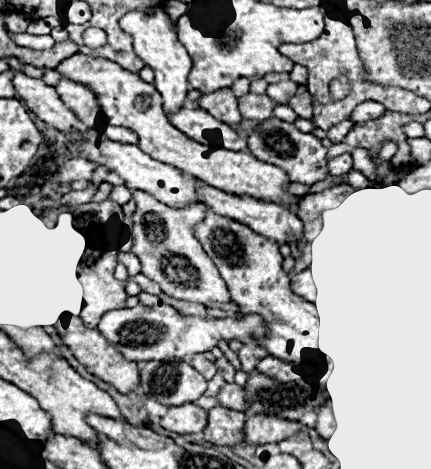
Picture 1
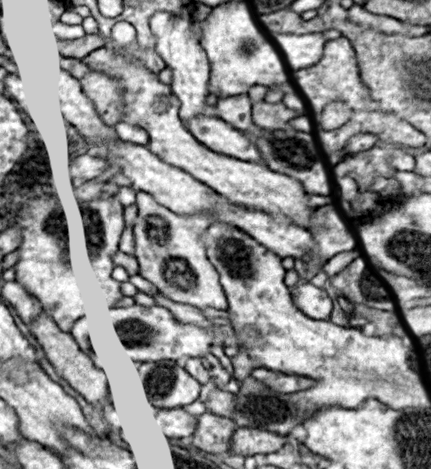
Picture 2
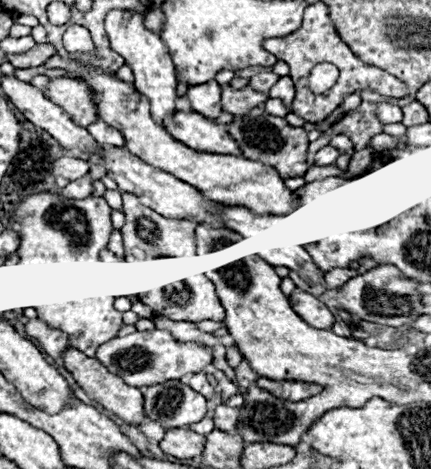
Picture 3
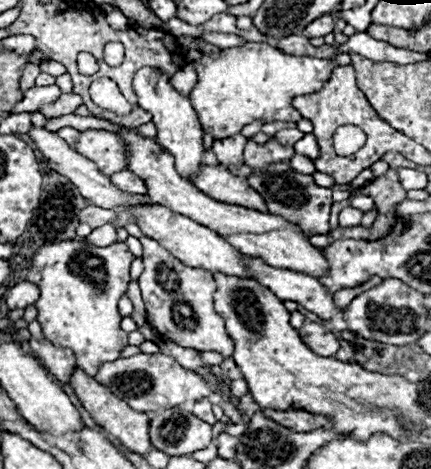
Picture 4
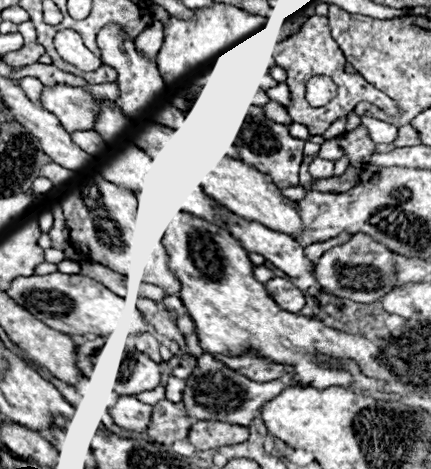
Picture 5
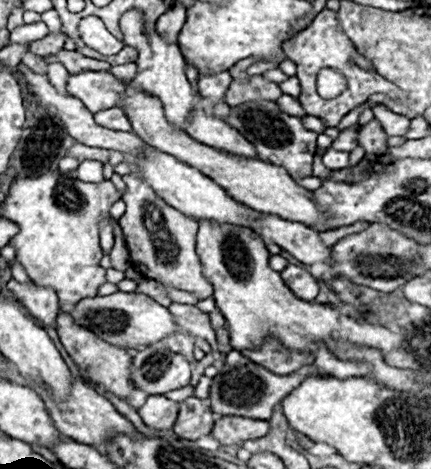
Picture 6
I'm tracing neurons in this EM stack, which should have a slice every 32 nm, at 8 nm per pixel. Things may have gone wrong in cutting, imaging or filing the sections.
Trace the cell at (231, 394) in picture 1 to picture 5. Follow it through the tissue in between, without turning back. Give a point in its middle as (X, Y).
(174, 391)

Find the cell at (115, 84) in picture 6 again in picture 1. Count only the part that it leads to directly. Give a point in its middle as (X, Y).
(79, 97)

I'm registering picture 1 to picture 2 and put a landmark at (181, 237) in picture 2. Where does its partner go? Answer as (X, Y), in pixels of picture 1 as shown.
(178, 232)

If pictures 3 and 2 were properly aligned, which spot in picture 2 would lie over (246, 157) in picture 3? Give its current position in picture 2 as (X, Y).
(272, 169)

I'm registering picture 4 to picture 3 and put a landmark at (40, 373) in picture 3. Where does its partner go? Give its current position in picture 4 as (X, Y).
(44, 391)

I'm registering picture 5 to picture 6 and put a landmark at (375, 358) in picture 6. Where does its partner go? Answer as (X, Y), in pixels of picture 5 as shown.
(353, 368)

